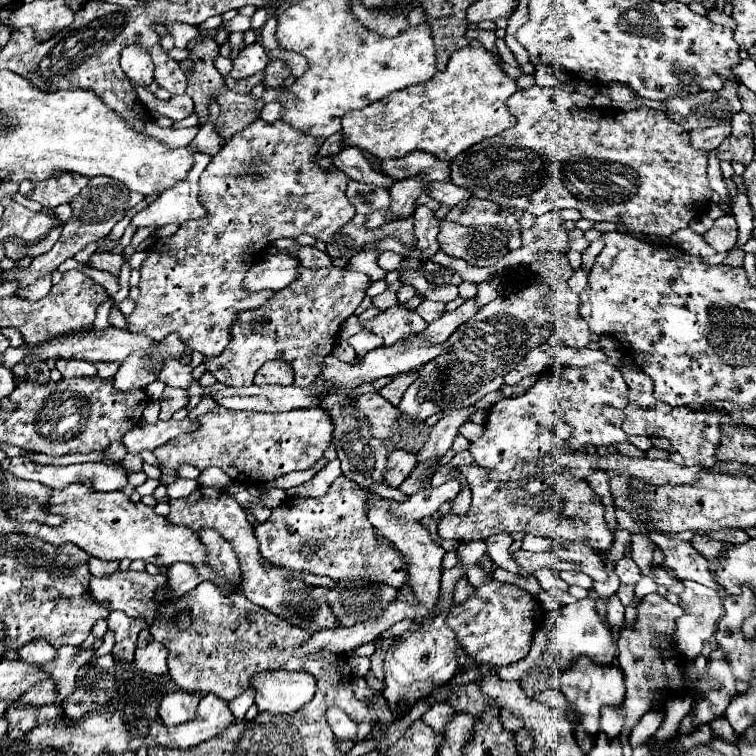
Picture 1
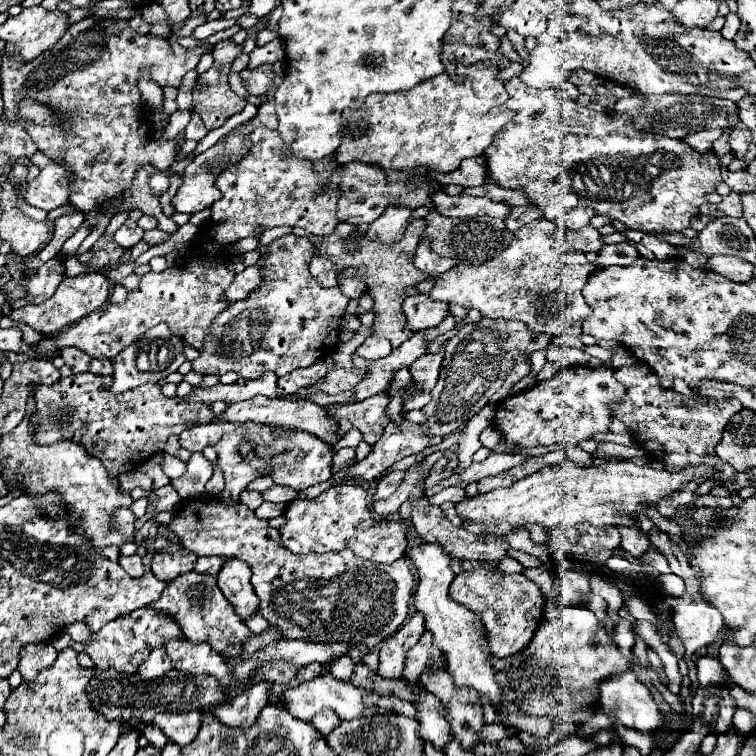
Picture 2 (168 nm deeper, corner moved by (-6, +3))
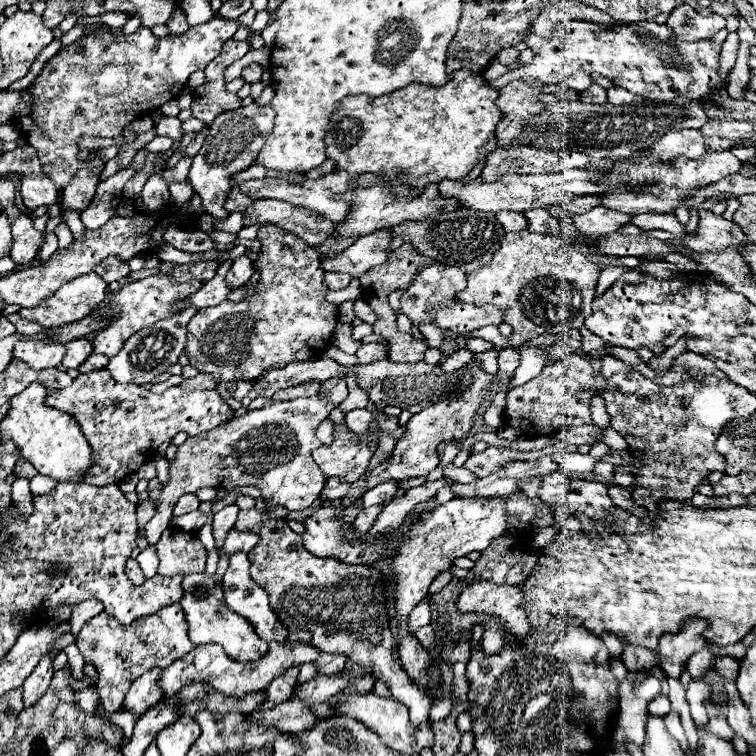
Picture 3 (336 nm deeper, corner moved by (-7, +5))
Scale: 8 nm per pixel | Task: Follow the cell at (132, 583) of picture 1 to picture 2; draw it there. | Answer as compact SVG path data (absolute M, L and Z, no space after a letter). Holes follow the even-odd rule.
M197 571L183 573L181 577L167 583L161 599L151 603L151 607L171 615L181 625L185 637L191 643L207 643L217 653L223 653L223 657L237 657L243 651L243 641L247 641L247 637L253 637L249 627L223 597L221 589L217 587L217 577L211 575L203 575Z

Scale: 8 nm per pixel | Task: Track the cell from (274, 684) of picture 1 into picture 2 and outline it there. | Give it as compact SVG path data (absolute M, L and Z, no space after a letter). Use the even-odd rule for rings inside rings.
M329 673L327 675L319 675L319 677L311 679L311 681L307 681L307 683L301 683L295 689L283 693L283 699L287 703L287 711L293 717L305 719L305 721L309 721L315 713L319 713L323 709L335 711L341 719L357 719L357 717L365 717L365 715L375 715L377 711L383 711L383 713L401 713L401 715L407 715L410 718L417 718L417 710L413 703L399 701L399 697L383 697L383 695L359 689L353 683L339 681L333 675L329 675Z

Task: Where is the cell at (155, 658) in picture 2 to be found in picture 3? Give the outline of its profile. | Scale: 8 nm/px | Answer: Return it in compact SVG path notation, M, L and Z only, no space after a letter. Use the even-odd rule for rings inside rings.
M152 667L144 675L140 675L132 683L130 691L126 693L124 707L130 709L136 715L142 715L148 707L156 705L162 699L162 689L160 689L160 683L158 683L160 673L162 673L160 667Z

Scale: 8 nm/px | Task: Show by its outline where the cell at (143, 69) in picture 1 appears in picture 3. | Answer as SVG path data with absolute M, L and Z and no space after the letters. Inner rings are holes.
M154 115L154 129L158 135L166 135L172 139L180 139L182 129L180 129L180 119L176 117L166 117L166 115Z

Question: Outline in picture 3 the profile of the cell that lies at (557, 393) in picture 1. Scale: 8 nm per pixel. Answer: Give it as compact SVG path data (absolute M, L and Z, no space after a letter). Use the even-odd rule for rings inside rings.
M572 353L564 359L554 361L548 367L544 367L536 379L528 381L520 387L514 387L506 395L504 415L506 415L506 421L510 427L514 427L530 437L552 435L552 433L556 433L564 427L572 427L572 425L588 425L588 423L592 423L590 399L604 387L606 387L606 383L602 381L600 375L596 375L592 371L590 361ZM582 387L594 387L594 389L582 389Z

